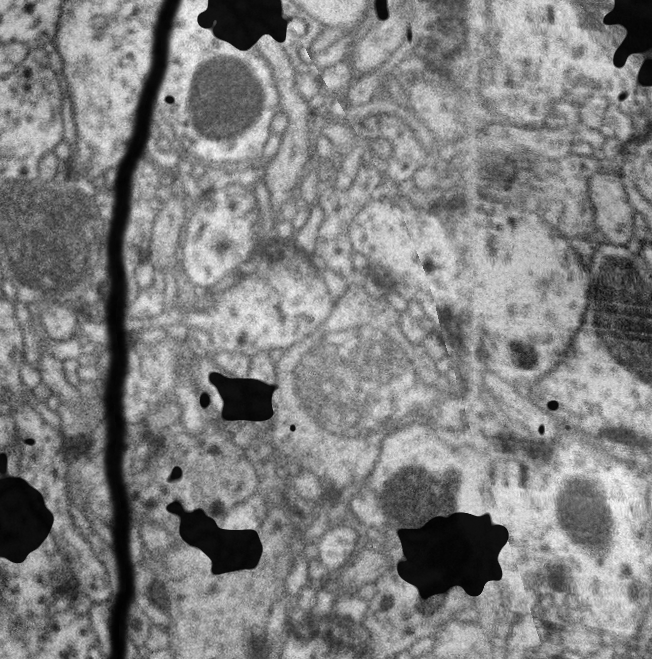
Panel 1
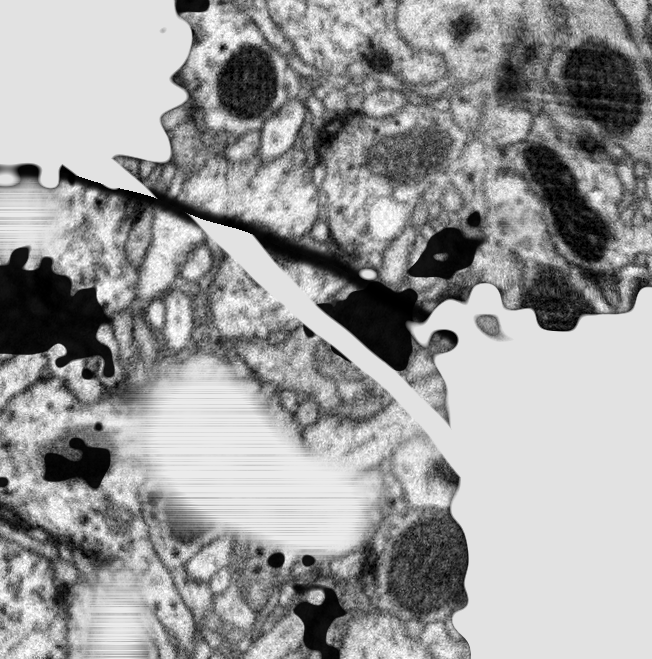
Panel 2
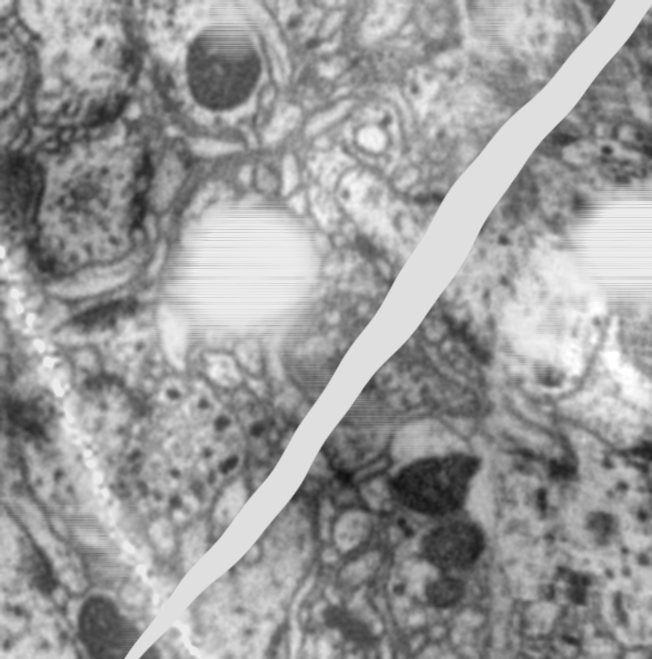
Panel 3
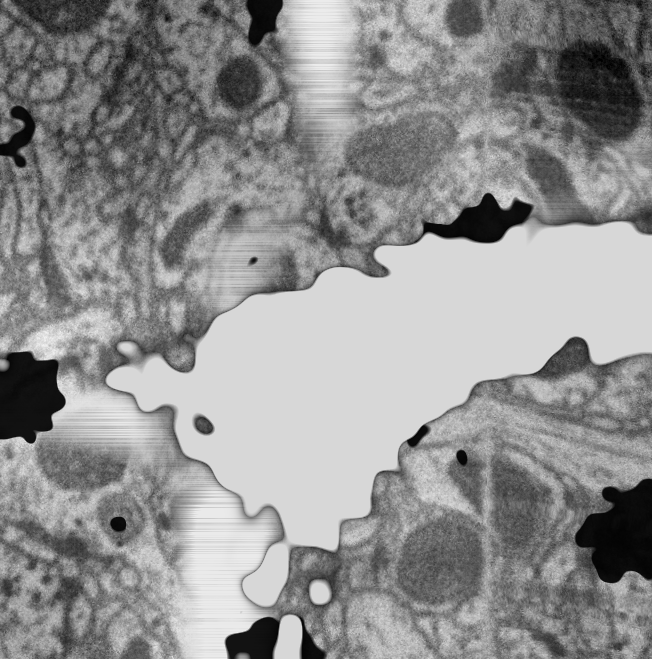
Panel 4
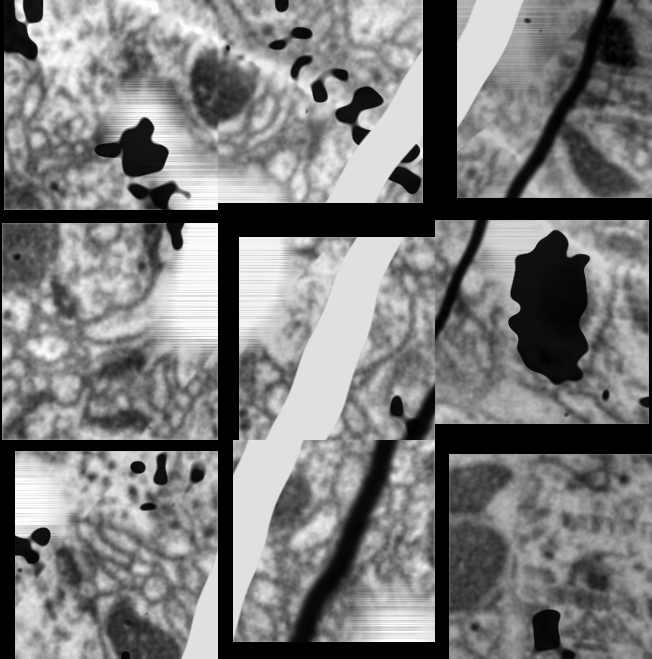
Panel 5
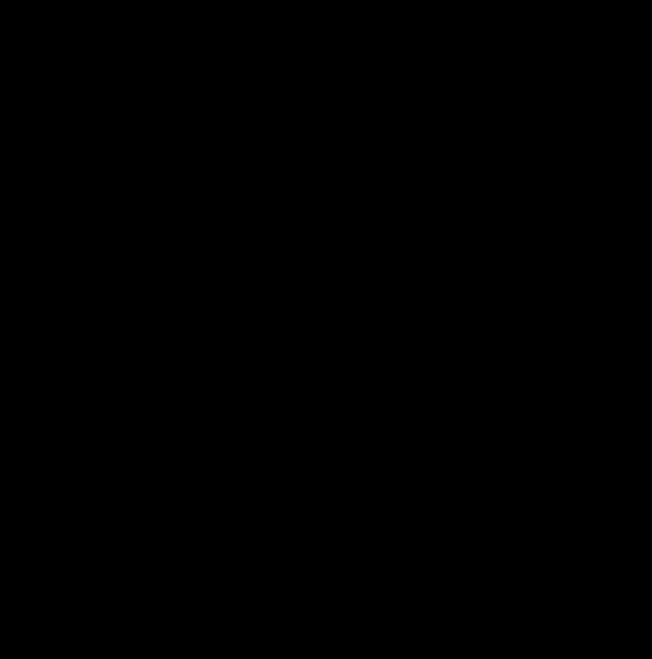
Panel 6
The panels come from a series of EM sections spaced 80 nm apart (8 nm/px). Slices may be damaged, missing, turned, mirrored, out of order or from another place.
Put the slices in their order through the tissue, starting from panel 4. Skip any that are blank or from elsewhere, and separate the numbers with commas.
4, 2, 5, 3, 1

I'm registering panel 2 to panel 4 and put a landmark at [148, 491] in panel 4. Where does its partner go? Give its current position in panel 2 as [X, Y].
[142, 494]

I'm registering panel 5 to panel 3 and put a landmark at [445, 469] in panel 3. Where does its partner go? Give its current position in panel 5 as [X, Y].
[469, 477]

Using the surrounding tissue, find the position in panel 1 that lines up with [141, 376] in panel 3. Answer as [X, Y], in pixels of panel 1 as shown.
[142, 408]

